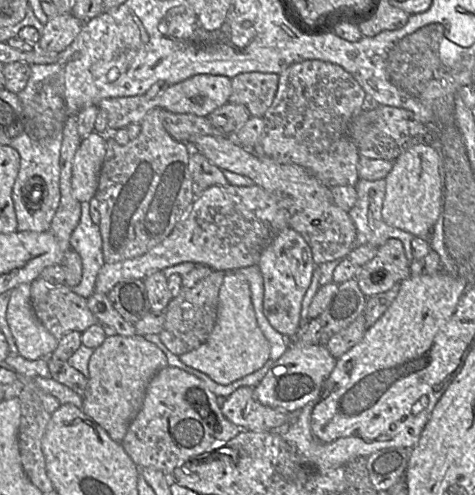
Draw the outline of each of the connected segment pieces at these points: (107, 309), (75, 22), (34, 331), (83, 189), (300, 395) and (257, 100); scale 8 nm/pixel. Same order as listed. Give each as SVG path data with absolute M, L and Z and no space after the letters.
M93 293L87 300L90 311L95 316L97 323L115 329L118 335L136 335L134 324L127 322L113 307L107 295Z
M72 13L49 18L38 41L39 48L51 53L64 51L81 32L83 25Z
M20 284L10 292L6 320L18 355L27 360L52 356L59 340L36 317L31 304L30 284Z
M93 131L76 151L72 168L72 195L80 203L89 202L95 195L99 174L106 154L107 138Z
M291 340L285 353L272 363L266 375L254 387L254 397L265 406L297 413L318 396L336 361L325 345L298 346Z
M248 72L231 79L228 102L244 105L251 117L261 117L273 102L279 74Z

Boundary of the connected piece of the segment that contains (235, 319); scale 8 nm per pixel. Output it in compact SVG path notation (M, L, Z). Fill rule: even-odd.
M224 271L219 291L217 319L207 341L179 356L180 360L221 385L228 385L259 370L270 359L270 345L259 328L246 278L234 271Z

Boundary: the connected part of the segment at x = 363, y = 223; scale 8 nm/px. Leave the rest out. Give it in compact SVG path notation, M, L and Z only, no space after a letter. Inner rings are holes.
M359 178L354 187L357 201L348 213L357 229L356 246L371 244L379 247L390 239L398 239L403 243L405 257L410 264L414 260L411 245L414 235L388 226L382 219L385 180L369 181Z

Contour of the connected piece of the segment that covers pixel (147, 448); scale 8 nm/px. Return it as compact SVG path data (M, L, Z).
M165 367L158 371L149 382L142 407L130 423L121 444L138 467L156 469L170 476L185 462L204 460L214 450L245 431L222 414L220 407L225 399L216 396L196 376L176 367Z

